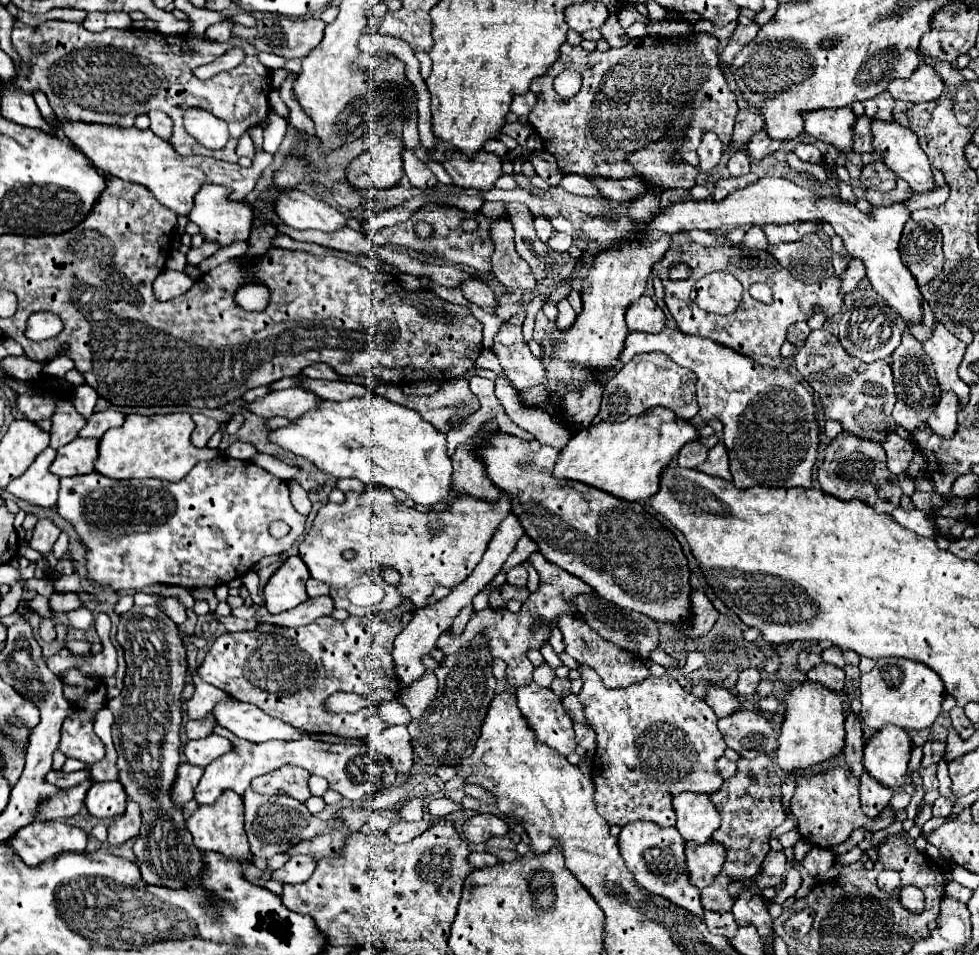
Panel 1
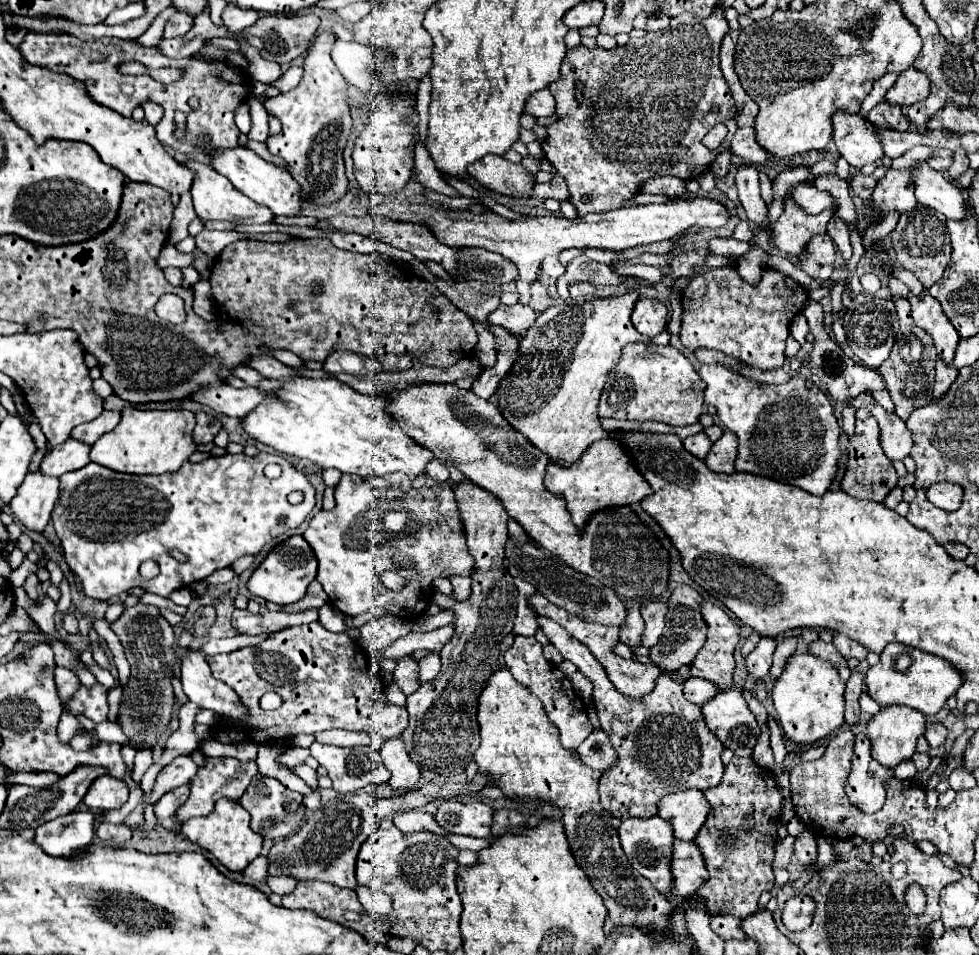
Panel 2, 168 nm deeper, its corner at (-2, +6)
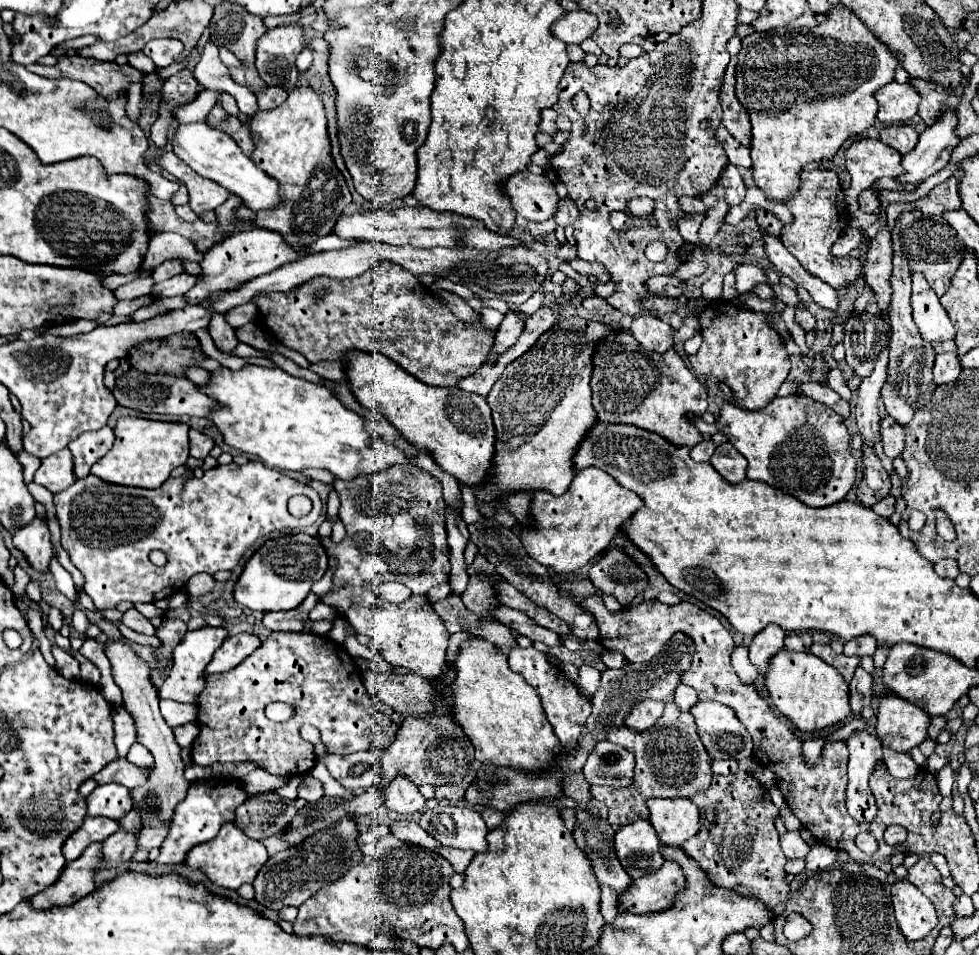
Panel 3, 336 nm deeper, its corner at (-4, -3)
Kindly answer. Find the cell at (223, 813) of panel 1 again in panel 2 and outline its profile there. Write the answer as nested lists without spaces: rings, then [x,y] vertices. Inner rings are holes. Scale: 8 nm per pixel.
[[[218,800],[214,812],[202,818],[190,818],[182,826],[182,832],[188,840],[198,842],[202,848],[210,850],[230,870],[244,870],[262,850],[262,836],[252,832],[250,814],[236,800]]]

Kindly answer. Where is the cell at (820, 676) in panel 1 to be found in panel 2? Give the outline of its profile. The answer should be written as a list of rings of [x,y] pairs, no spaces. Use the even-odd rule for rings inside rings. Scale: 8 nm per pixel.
[[[818,640],[818,642],[810,644],[810,654],[816,656],[816,658],[820,658],[820,660],[830,662],[830,664],[838,670],[838,674],[840,674],[840,678],[842,678],[844,682],[850,678],[850,668],[848,668],[846,660],[840,656],[840,652],[836,650],[834,644],[826,644],[826,642]]]

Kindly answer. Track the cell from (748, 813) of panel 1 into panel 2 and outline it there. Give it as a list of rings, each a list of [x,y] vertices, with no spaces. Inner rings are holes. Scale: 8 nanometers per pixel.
[[[750,756],[732,758],[724,770],[724,778],[716,788],[704,792],[712,810],[694,842],[702,850],[710,878],[702,884],[696,896],[704,902],[710,916],[732,914],[744,918],[758,906],[764,890],[774,886],[774,846],[780,824],[782,794],[772,770],[764,770]]]

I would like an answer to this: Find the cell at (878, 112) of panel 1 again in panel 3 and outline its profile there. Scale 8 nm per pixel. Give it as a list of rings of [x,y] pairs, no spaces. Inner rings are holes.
[[[892,125],[892,127],[882,129],[880,141],[884,141],[886,145],[894,147],[896,151],[900,151],[904,155],[916,147],[918,133],[910,125]]]

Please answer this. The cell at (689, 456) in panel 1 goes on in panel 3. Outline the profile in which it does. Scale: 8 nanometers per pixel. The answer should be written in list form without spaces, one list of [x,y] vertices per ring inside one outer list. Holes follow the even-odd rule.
[[[704,439],[704,441],[700,441],[696,447],[692,447],[690,449],[690,457],[694,459],[694,461],[710,461],[710,457],[712,457],[712,453],[714,453],[714,443],[712,443],[712,439]]]

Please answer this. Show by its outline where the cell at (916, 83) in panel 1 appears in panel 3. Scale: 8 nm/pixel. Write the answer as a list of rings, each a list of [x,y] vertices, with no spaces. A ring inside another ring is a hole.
[[[896,81],[884,85],[884,89],[876,91],[878,115],[876,119],[884,125],[898,125],[916,115],[920,95],[912,85],[900,85]]]

